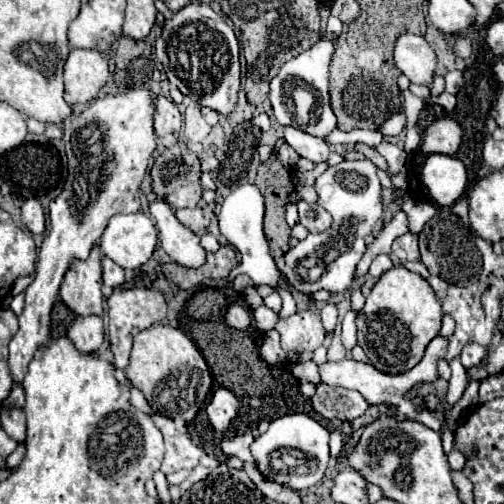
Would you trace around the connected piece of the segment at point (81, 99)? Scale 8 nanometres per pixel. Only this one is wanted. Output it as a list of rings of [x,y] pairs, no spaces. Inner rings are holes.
[[[74,48],[64,66],[66,92],[64,100],[72,104],[86,104],[96,98],[98,90],[108,80],[108,60],[98,50]]]

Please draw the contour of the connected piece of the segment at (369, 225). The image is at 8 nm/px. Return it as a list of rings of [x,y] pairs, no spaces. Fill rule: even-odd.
[[[354,160],[354,162],[340,162],[338,166],[330,166],[316,182],[314,188],[318,192],[318,204],[332,214],[332,226],[322,234],[308,234],[304,240],[298,242],[298,246],[290,248],[284,254],[286,260],[286,276],[290,288],[298,292],[316,292],[316,290],[328,290],[328,292],[346,292],[354,282],[356,266],[366,252],[366,236],[374,234],[374,230],[384,220],[384,208],[382,208],[382,184],[378,178],[378,168],[370,160]],[[306,256],[316,256],[326,266],[324,274],[308,282],[298,274],[300,260]]]

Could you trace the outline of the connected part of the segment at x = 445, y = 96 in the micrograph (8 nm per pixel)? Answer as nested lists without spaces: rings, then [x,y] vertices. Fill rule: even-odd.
[[[444,92],[436,98],[430,98],[428,102],[440,105],[446,112],[452,112],[456,107],[457,99],[455,95]]]

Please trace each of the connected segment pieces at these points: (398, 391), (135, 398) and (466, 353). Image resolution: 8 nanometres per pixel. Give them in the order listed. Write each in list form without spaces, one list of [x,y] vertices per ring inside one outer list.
[[[436,336],[428,348],[426,348],[426,354],[424,358],[420,360],[420,364],[416,364],[410,372],[402,374],[402,376],[386,376],[384,372],[378,372],[372,364],[360,364],[352,358],[346,358],[342,362],[326,362],[320,366],[320,378],[324,384],[330,384],[330,386],[342,386],[342,388],[350,388],[350,390],[358,390],[370,404],[378,406],[378,404],[384,404],[384,402],[390,402],[394,406],[398,406],[402,402],[402,396],[406,390],[410,390],[414,384],[418,382],[434,382],[438,378],[436,374],[436,362],[440,358],[444,358],[446,354],[446,344],[448,340],[442,338],[442,336]]]
[[[130,388],[130,404],[132,404],[134,408],[138,408],[138,410],[146,412],[146,414],[154,414],[154,412],[152,412],[152,408],[148,406],[146,398],[142,396],[142,392],[140,392],[138,388]]]
[[[468,342],[464,348],[462,348],[462,354],[460,354],[460,362],[464,368],[470,368],[474,364],[480,364],[480,360],[484,358],[484,352],[486,348],[476,344],[476,342]]]

